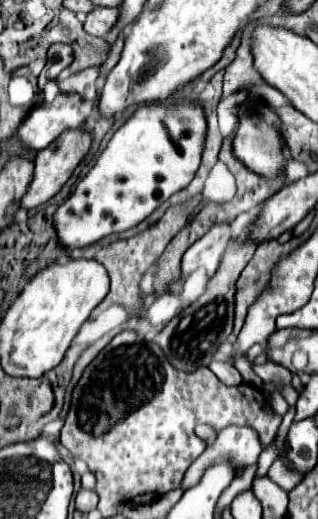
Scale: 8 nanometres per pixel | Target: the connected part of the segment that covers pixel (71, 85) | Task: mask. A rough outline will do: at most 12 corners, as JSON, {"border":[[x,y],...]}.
{"border":[[90,66],[66,80],[62,92],[78,92],[86,102],[98,98],[96,80],[102,66]]}

